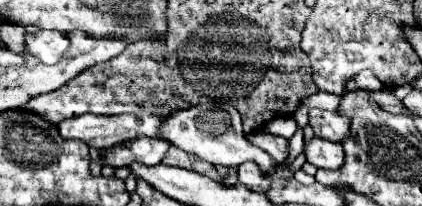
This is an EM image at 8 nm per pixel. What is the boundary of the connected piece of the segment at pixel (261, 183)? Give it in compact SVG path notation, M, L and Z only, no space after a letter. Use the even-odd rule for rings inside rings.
M244 162L238 166L238 182L244 184L248 190L268 190L268 180L264 178L264 174L260 174L260 170L256 170L256 164L254 162Z

